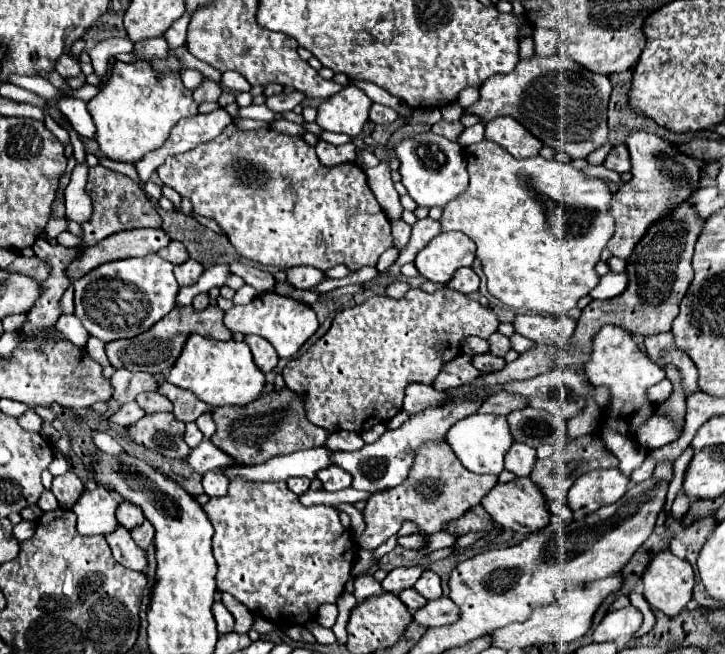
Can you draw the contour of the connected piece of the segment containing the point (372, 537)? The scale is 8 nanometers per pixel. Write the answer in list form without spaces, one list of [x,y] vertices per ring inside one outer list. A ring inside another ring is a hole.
[[[427,442],[427,446],[419,446],[415,450],[415,462],[409,470],[405,482],[395,488],[387,488],[375,492],[363,510],[363,518],[367,522],[365,532],[359,536],[359,548],[375,550],[389,536],[399,532],[403,522],[417,524],[419,532],[435,534],[441,532],[449,522],[461,518],[469,508],[477,506],[481,498],[497,484],[497,476],[481,476],[469,472],[447,442]]]

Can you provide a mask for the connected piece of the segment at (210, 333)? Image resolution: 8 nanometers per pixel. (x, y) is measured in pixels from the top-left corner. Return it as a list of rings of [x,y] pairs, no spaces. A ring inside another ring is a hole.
[[[209,304],[205,310],[195,310],[193,306],[183,306],[183,308],[175,306],[175,310],[171,310],[171,314],[167,314],[167,318],[163,318],[163,322],[157,322],[151,330],[147,330],[135,338],[129,338],[129,340],[109,342],[105,352],[107,352],[113,368],[161,374],[175,364],[175,360],[179,358],[179,354],[191,334],[201,334],[201,336],[213,338],[213,340],[231,340],[231,332],[223,324],[223,314],[225,312],[217,304]]]

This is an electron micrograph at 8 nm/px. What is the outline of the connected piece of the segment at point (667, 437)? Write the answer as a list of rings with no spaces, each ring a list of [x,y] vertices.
[[[653,414],[653,418],[645,422],[645,426],[639,430],[637,442],[645,448],[661,448],[669,444],[673,438],[677,438],[677,434],[679,432],[673,428],[673,424],[667,418]]]

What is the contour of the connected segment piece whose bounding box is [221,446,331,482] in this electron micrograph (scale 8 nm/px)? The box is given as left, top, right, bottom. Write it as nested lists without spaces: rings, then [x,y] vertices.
[[[325,446],[301,450],[287,456],[271,458],[257,466],[233,466],[221,470],[227,476],[243,476],[249,480],[287,480],[291,476],[305,476],[309,480],[323,468],[331,466],[331,452]]]

